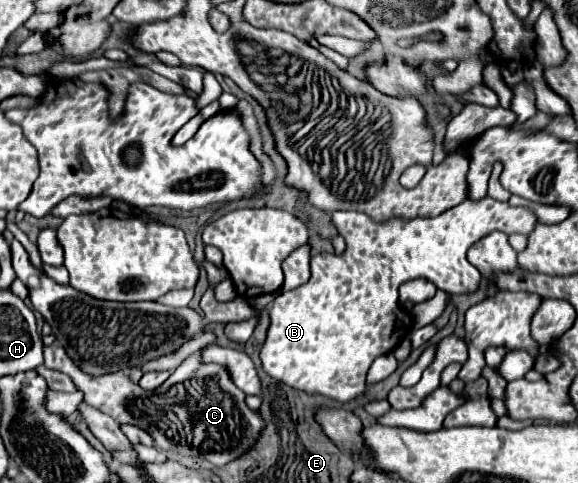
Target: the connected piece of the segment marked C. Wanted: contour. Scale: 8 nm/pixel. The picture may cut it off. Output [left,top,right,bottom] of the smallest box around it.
[44,343,264,467]

